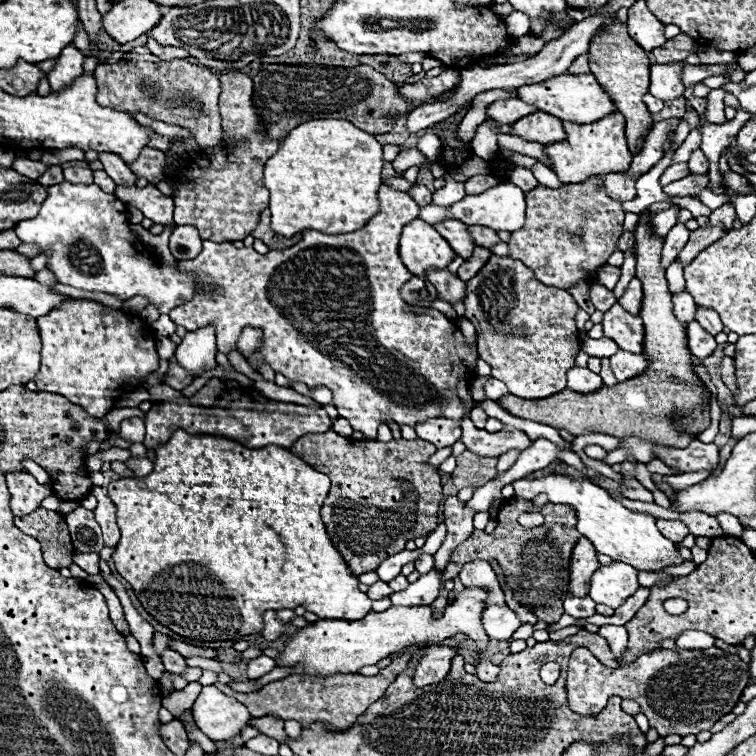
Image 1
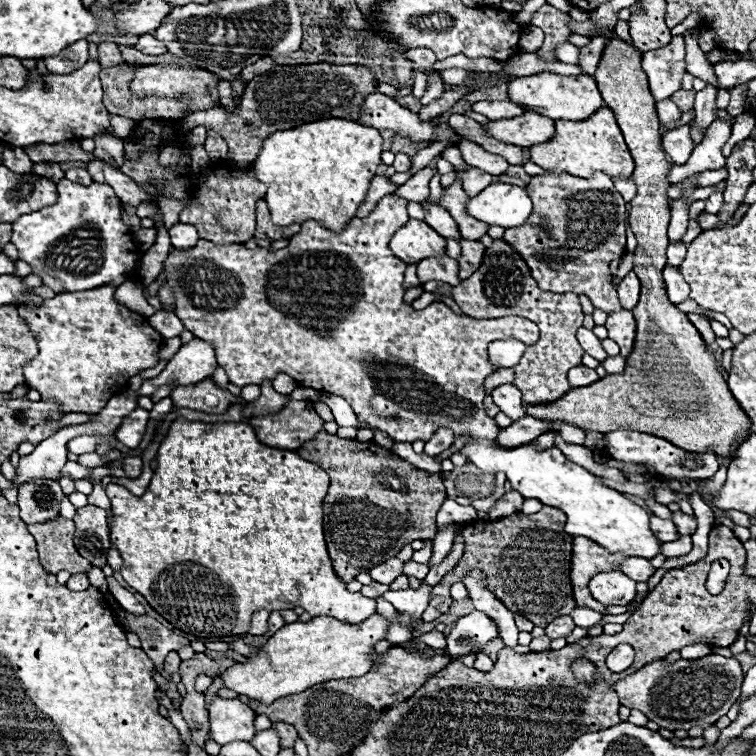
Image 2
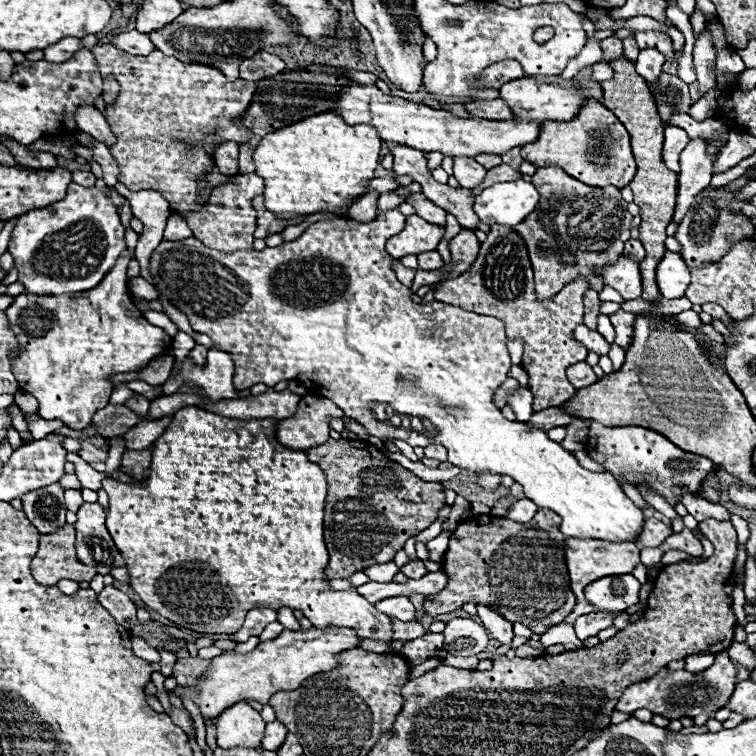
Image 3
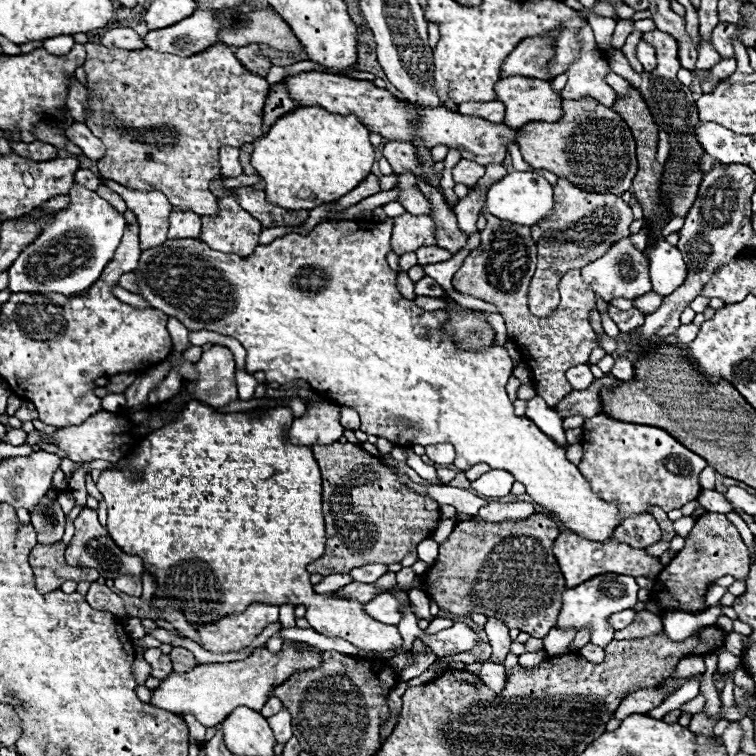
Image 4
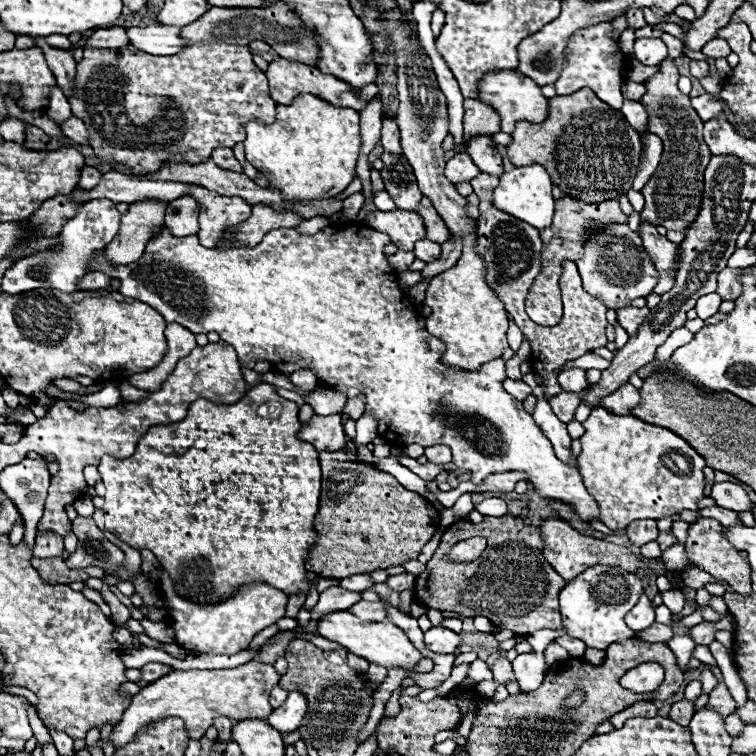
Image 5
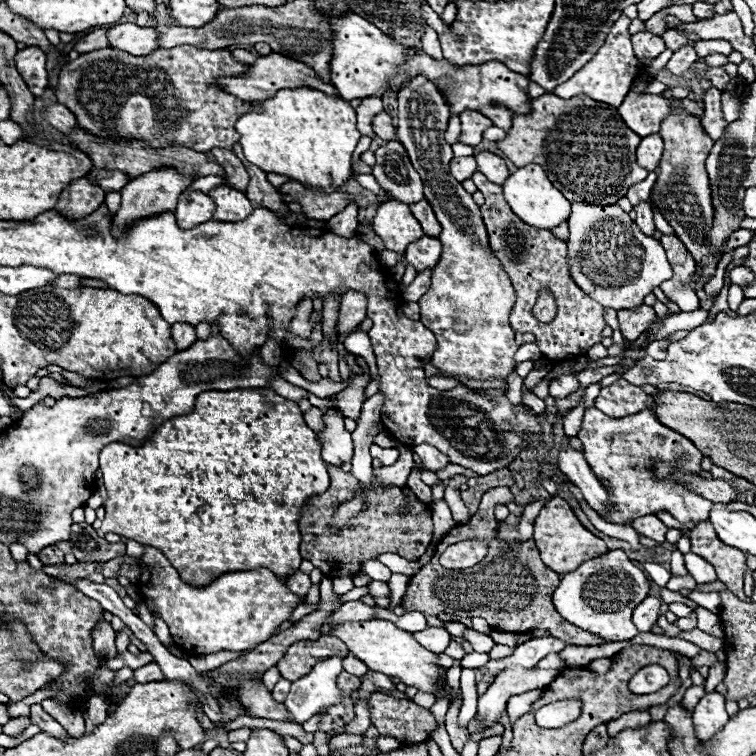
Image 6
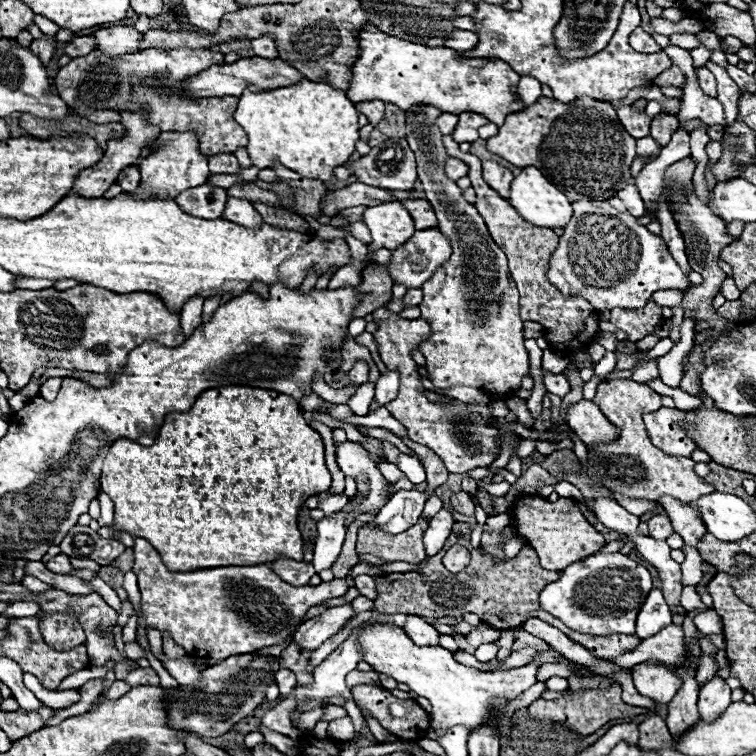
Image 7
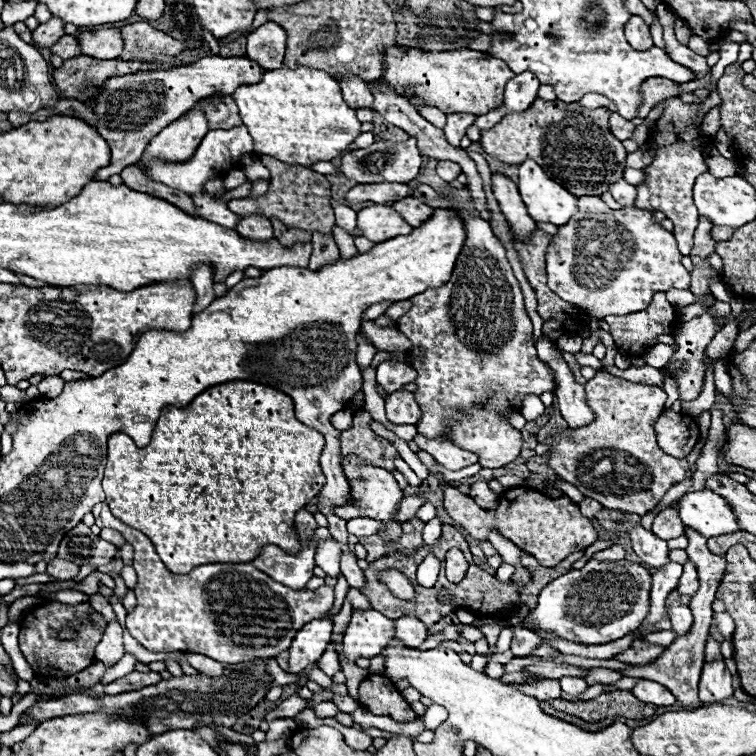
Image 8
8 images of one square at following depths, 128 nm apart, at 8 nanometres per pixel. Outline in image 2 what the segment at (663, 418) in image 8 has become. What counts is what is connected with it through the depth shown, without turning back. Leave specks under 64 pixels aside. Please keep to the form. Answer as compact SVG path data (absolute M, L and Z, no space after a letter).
M616 430L616 432L606 434L606 440L608 440L608 446L604 448L604 452L610 454L610 458L620 460L620 462L652 466L660 476L668 476L668 478L696 478L696 480L704 480L704 478L714 476L714 472L720 466L714 452L686 452L682 448L676 448L668 440L662 440L658 436L644 434L644 432Z

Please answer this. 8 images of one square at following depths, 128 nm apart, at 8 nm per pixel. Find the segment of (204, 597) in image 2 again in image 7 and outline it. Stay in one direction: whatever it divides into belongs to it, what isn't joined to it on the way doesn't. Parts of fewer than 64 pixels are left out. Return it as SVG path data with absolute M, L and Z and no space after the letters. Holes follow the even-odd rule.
M228 386L228 388L204 390L204 394L198 396L198 400L194 402L194 406L192 406L188 412L170 412L170 414L166 414L166 420L164 420L164 424L162 424L162 428L160 428L160 434L158 434L158 438L156 438L156 442L154 442L152 446L140 446L140 444L136 444L136 442L132 442L132 440L126 440L126 438L116 440L116 442L110 446L110 452L108 452L106 458L104 458L104 464L102 464L102 480L100 480L100 482L102 482L102 490L104 490L104 492L112 498L112 502L114 502L114 524L110 524L112 530L122 530L122 532L132 534L134 538L144 538L144 540L148 540L148 542L160 552L160 556L164 556L164 564L166 564L172 572L194 572L194 570L200 570L200 568L266 564L266 562L276 560L278 556L282 556L282 558L292 558L292 560L302 560L302 546L304 546L304 542L302 542L302 534L300 534L300 530L298 530L298 526L296 526L298 510L300 510L300 506L302 506L310 496L316 496L316 494L320 494L320 492L326 492L326 490L330 488L330 482L332 482L332 480L330 480L330 472L328 472L328 468L326 468L326 464L324 464L324 444L322 444L322 438L320 438L318 432L314 432L314 430L306 424L302 412L300 412L300 406L298 406L296 400L292 400L292 396L280 394L280 392L274 392L274 390L262 390L262 388ZM368 624L358 634L358 646L364 656L364 662L372 666L374 672L396 678L402 684L408 684L418 696L424 696L432 704L432 728L452 728L468 726L474 730L484 720L490 718L490 698L504 696L512 702L526 688L536 684L536 672L542 662L532 662L512 670L500 672L478 672L474 668L454 662L452 652L442 646L416 646L406 636L406 632L394 624Z

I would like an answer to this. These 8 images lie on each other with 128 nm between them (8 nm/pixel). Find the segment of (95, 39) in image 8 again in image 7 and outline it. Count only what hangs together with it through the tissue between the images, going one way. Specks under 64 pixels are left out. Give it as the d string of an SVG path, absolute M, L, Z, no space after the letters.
M112 26L112 28L102 28L96 34L98 40L98 50L104 54L136 54L140 50L140 40L142 32L136 32L132 26Z

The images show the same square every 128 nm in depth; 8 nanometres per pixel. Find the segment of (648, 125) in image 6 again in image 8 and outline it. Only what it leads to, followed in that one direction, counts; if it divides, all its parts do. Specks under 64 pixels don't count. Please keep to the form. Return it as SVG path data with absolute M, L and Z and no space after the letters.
M610 112L610 130L618 136L618 140L628 140L634 136L636 126L630 120L624 120L618 112Z

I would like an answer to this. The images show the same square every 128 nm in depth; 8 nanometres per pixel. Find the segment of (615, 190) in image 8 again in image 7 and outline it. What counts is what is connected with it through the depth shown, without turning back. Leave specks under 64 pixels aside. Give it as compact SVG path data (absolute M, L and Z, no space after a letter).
M628 184L624 190L618 192L618 198L624 200L624 204L626 204L626 208L628 208L628 212L632 216L644 216L646 214L646 206L644 206L644 202L642 202L636 186Z

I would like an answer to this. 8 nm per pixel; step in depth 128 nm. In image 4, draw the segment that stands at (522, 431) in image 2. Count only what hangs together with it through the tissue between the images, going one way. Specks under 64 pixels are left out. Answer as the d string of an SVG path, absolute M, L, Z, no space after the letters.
M606 374L598 380L592 382L590 388L586 388L584 392L570 392L564 400L560 400L560 404L556 404L552 410L558 412L560 418L568 418L568 416L584 416L584 418L592 418L600 412L600 388L608 388L614 386L618 380L612 374Z

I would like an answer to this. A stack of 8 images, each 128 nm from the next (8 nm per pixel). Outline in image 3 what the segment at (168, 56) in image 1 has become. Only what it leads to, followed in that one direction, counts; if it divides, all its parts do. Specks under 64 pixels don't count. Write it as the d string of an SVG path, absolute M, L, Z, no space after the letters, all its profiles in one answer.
M130 30L130 32L116 36L112 40L112 44L124 52L130 52L130 54L150 54L152 50L156 50L150 36L138 32L138 30Z

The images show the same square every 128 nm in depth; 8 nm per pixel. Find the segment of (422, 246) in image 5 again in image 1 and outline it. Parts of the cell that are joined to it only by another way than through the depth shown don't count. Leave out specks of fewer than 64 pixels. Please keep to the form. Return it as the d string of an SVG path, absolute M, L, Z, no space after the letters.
M430 270L426 274L426 280L434 284L434 288L438 290L438 298L448 302L448 304L454 304L454 302L460 302L464 300L464 288L466 288L466 282L448 274L448 270Z

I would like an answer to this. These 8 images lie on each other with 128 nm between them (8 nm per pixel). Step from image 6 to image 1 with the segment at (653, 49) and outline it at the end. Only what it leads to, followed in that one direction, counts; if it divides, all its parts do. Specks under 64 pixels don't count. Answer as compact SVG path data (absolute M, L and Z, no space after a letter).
M652 64L650 68L650 94L664 100L684 96L684 84L680 80L682 68L678 64Z

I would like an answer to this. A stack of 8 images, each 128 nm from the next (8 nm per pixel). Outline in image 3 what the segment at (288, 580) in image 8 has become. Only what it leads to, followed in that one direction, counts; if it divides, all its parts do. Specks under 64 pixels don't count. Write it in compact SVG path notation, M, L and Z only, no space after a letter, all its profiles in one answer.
M280 608L280 610L278 610L278 622L280 622L284 628L288 628L288 630L300 628L298 620L296 620L294 614L292 614L292 608Z

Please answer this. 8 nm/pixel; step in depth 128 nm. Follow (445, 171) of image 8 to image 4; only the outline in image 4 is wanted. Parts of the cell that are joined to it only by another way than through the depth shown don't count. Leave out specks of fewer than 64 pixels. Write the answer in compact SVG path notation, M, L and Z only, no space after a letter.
M464 158L454 166L452 172L454 172L454 182L464 184L468 188L472 188L484 176L484 168L480 168L480 164L472 164L472 160Z

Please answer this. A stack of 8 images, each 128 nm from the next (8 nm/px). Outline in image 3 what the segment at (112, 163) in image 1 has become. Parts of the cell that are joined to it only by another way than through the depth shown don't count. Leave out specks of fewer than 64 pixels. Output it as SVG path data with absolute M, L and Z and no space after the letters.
M80 106L76 110L76 124L80 132L90 134L92 138L100 140L102 144L110 146L116 142L116 136L112 136L110 124L106 122L106 118L92 106Z

